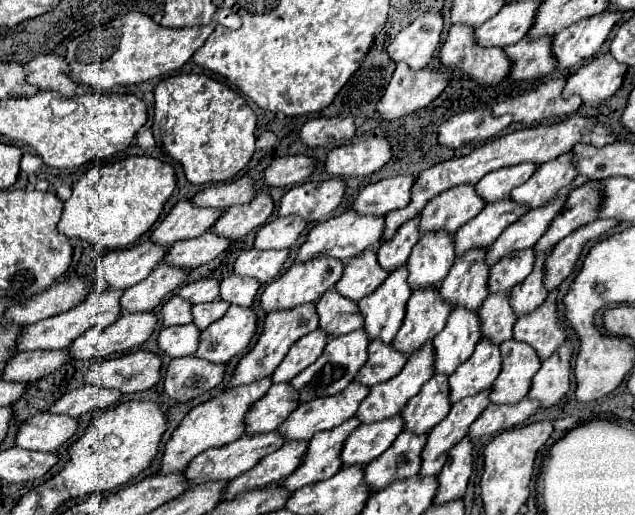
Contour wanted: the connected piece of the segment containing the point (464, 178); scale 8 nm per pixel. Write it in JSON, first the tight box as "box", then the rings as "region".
{"box":[378,116,614,244],"region":[[[570,116],[566,122],[560,122],[560,124],[540,124],[536,128],[524,128],[524,130],[516,130],[516,132],[492,138],[484,146],[472,150],[468,156],[446,160],[442,164],[436,164],[436,166],[420,172],[416,176],[414,186],[412,186],[412,200],[410,200],[410,204],[406,208],[394,210],[392,214],[384,216],[384,232],[382,232],[382,238],[380,238],[378,244],[390,240],[404,222],[416,218],[420,214],[420,210],[426,206],[426,202],[432,200],[434,196],[442,194],[444,190],[450,190],[450,188],[460,186],[460,184],[476,184],[488,172],[500,170],[504,166],[514,166],[514,164],[524,164],[524,162],[534,162],[534,164],[540,166],[544,162],[550,162],[550,160],[558,158],[560,154],[570,152],[570,148],[574,144],[578,144],[578,142],[580,144],[592,144],[592,146],[606,146],[606,144],[614,142],[614,136],[604,126],[596,124],[590,118]]]}

